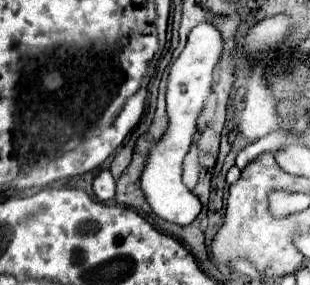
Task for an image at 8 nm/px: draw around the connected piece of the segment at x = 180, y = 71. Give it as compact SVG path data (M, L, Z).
M198 24L186 42L186 48L176 58L176 62L170 68L168 74L168 86L166 86L166 114L168 114L168 128L164 136L152 144L142 176L140 176L140 188L144 190L146 202L150 208L164 220L186 226L190 224L198 212L202 210L200 200L184 186L182 182L182 160L192 144L192 136L196 132L196 118L202 112L204 100L210 94L210 82L212 72L222 54L222 36L220 32L208 24Z

